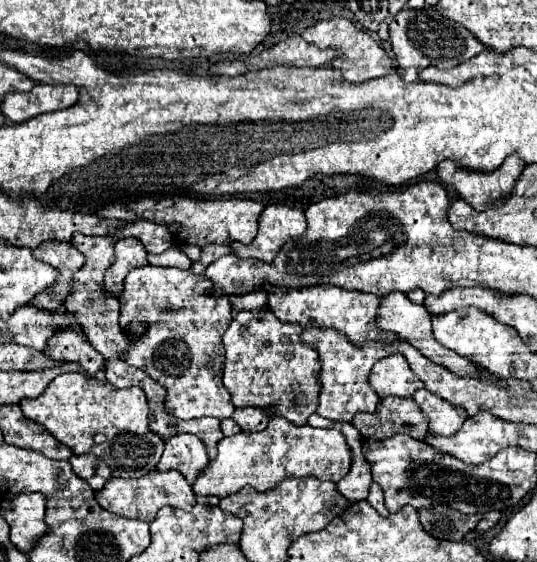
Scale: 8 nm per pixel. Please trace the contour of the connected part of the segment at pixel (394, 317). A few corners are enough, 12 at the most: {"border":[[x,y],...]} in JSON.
{"border":[[403,292],[381,296],[377,326],[459,376],[477,368],[433,338],[427,310]]}

